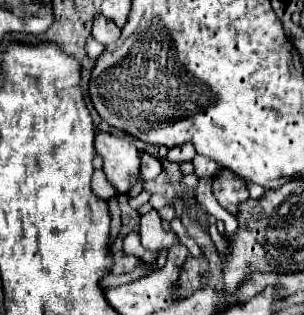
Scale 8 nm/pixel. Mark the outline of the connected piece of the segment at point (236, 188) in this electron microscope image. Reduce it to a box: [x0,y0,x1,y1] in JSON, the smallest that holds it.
[212,170,248,216]

